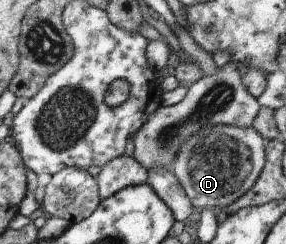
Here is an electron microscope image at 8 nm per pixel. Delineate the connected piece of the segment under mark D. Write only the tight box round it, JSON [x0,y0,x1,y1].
[171,127,265,210]

